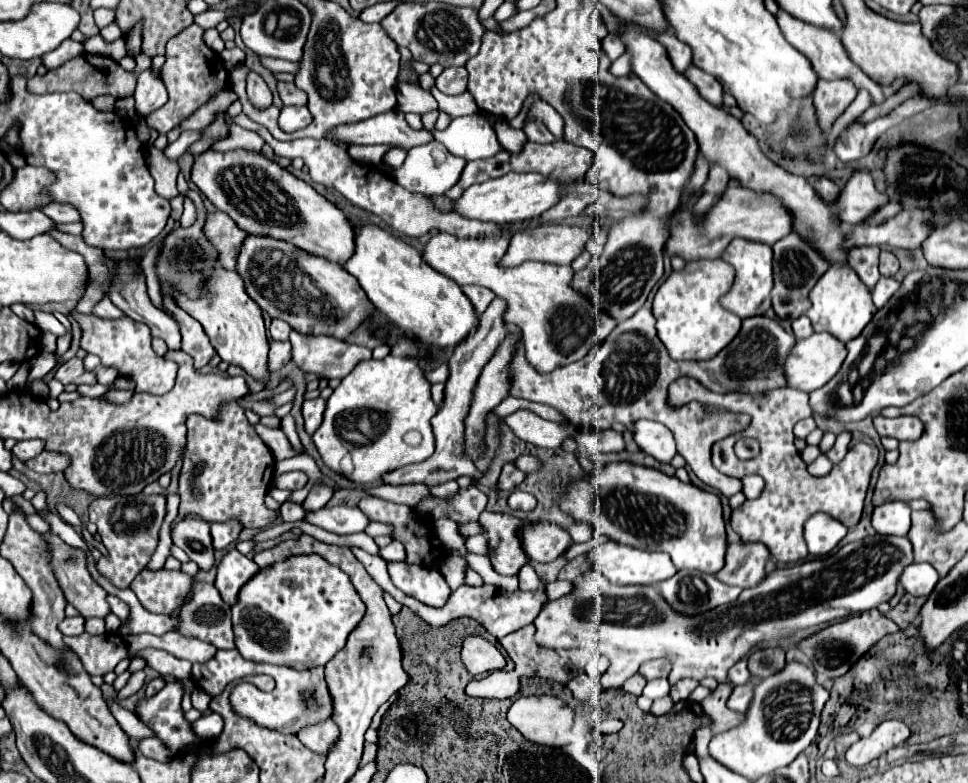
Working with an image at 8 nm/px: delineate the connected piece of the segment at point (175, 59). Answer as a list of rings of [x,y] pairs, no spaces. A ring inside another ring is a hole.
[[[192,23],[166,43],[166,63],[156,73],[168,89],[168,103],[146,117],[146,123],[154,127],[158,133],[168,133],[170,129],[178,127],[184,119],[194,115],[218,93],[230,89],[230,77],[228,71],[224,69],[222,57],[204,43],[202,35],[204,29]]]

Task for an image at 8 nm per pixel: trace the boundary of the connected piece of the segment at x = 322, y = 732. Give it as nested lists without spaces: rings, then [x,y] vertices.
[[[324,719],[314,725],[306,725],[298,731],[298,739],[308,749],[314,749],[326,755],[328,747],[332,745],[332,739],[336,739],[336,723],[332,723],[332,719]]]

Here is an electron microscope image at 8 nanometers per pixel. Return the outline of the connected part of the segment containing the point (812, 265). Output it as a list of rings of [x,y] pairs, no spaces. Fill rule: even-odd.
[[[786,235],[784,239],[774,243],[774,289],[772,289],[772,307],[780,319],[796,319],[804,315],[810,307],[808,293],[816,285],[816,281],[826,273],[828,263],[812,251],[806,243],[800,243],[796,235]]]

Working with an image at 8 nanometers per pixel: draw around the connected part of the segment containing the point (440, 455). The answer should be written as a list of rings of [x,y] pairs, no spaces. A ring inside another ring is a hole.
[[[494,297],[490,307],[480,315],[480,321],[478,321],[478,327],[474,329],[474,333],[462,345],[458,345],[448,359],[450,379],[446,381],[444,405],[438,409],[438,413],[432,419],[432,429],[434,429],[434,437],[436,437],[436,451],[428,459],[424,459],[422,463],[414,463],[414,465],[400,467],[400,469],[392,471],[392,475],[386,475],[382,479],[384,483],[390,483],[390,485],[400,485],[400,483],[434,485],[434,483],[442,483],[448,479],[456,479],[460,475],[478,475],[476,467],[472,465],[472,461],[468,461],[468,455],[464,451],[464,419],[468,417],[474,387],[478,383],[480,371],[484,369],[484,363],[488,363],[492,359],[492,355],[496,353],[500,343],[508,337],[506,323],[502,319],[506,307],[508,307],[508,303],[504,299]]]

